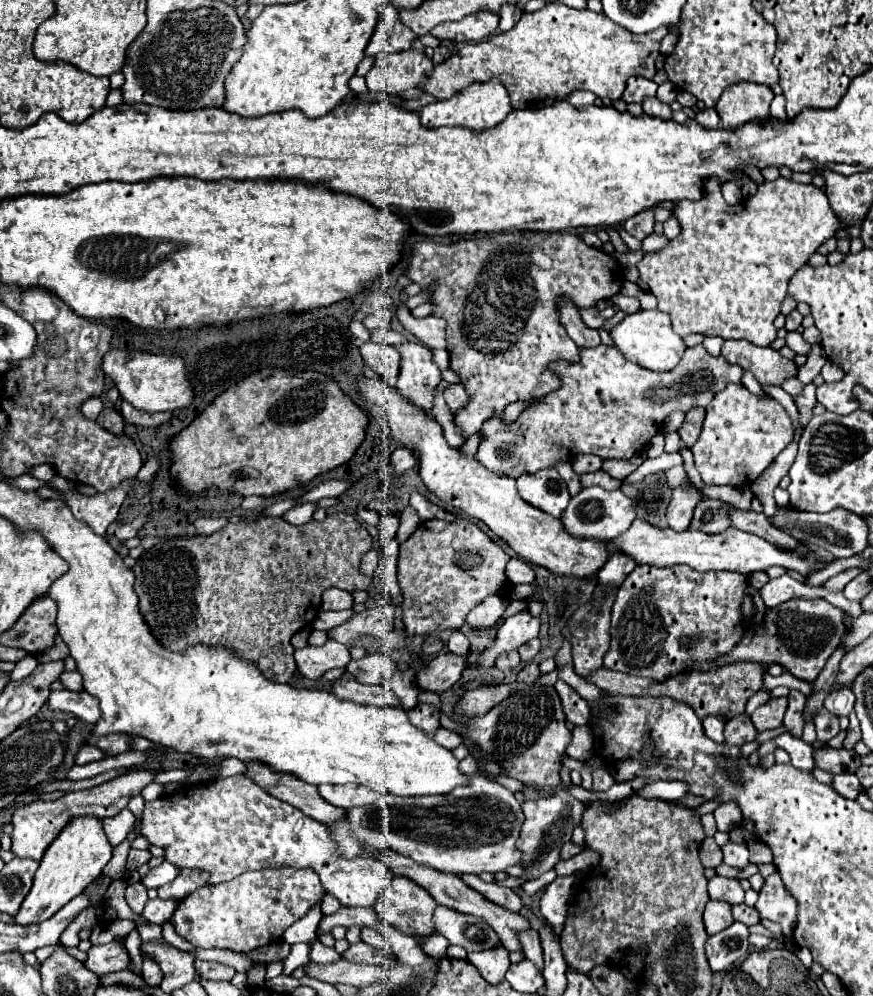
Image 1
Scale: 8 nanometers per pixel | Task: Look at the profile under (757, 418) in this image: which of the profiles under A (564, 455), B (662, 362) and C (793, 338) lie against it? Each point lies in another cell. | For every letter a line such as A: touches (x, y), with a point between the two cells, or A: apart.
A: touches (719, 391)
B: apart
C: apart

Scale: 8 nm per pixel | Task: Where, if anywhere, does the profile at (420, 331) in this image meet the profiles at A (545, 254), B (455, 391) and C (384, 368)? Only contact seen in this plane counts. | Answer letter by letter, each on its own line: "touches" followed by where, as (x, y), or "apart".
A: touches (445, 328)
B: apart
C: apart

